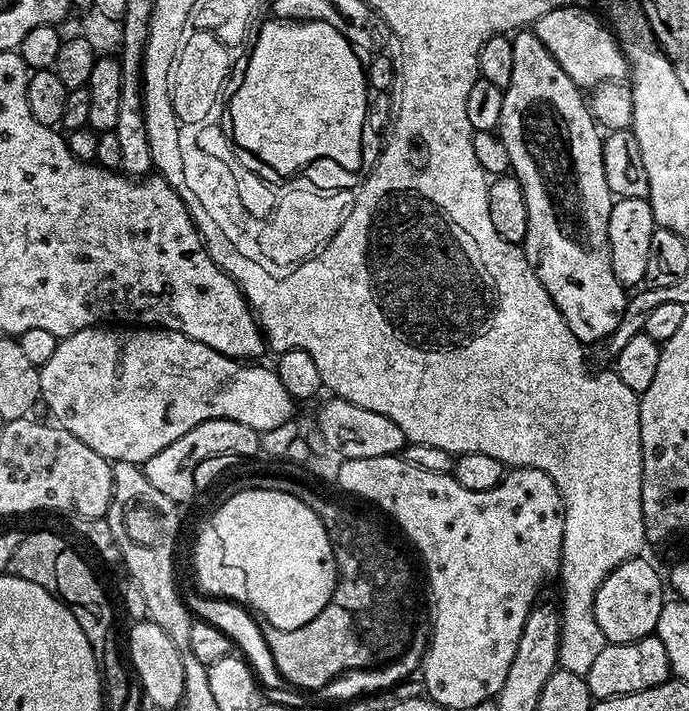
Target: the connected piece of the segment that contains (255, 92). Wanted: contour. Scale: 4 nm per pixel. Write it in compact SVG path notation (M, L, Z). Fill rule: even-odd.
M269 18L268 28L260 32L260 44L256 44L256 56L252 56L252 68L248 68L248 80L244 80L244 88L240 88L240 96L236 96L236 104L232 104L232 120L236 120L236 140L240 140L244 148L252 148L256 156L268 160L272 167L279 168L280 171L292 171L292 168L302 166L303 163L315 158L337 162L338 166L347 168L358 167L362 103L360 72L356 72L356 61L352 60L352 53L348 52L347 45L340 40L340 36L337 36L332 28L309 21Z

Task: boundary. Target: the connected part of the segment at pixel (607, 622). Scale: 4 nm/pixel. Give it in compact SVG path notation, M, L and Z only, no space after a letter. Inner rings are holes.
M633 558L622 562L606 577L602 586L598 586L592 609L607 643L625 644L655 633L658 614L662 614L666 599L666 584L662 579L662 572L660 576L659 570L644 559Z

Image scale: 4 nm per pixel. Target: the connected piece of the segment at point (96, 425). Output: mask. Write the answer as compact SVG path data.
M97 326L86 330L78 330L74 334L63 337L57 343L54 354L50 354L50 362L46 362L40 368L40 400L52 411L51 419L55 423L59 424L61 428L70 430L70 434L74 434L74 438L86 442L86 446L90 446L90 450L96 451L105 460L109 462L130 462L142 466L150 458L154 458L154 454L158 454L158 450L166 450L166 446L170 446L170 442L174 442L174 438L182 438L182 434L186 434L186 430L194 430L194 426L198 426L207 420L226 418L234 422L242 422L242 426L250 426L255 432L262 433L274 430L275 427L282 426L287 420L293 419L297 415L295 413L296 408L298 408L297 401L293 400L286 390L286 386L282 386L282 382L271 367L259 368L258 365L259 363L256 362L233 360L232 357L224 356L218 350L214 350L181 332L172 332L169 328Z

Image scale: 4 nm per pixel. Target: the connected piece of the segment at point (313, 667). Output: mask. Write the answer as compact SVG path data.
M333 603L310 618L306 626L298 626L298 630L282 630L267 618L261 619L259 626L270 654L274 654L274 666L278 666L281 677L296 688L319 690L344 672L367 669L373 663L374 648L362 639L357 617Z

